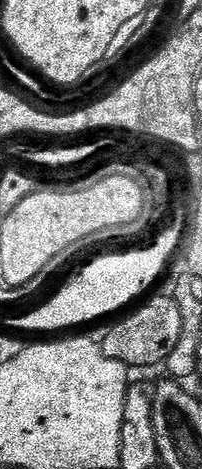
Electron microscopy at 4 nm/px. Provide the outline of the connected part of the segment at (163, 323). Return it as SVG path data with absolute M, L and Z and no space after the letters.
M170 296L154 297L151 301L145 301L122 315L127 317L119 316L119 321L107 331L106 338L101 338L104 355L108 355L108 359L116 359L123 367L130 368L131 365L134 369L146 369L149 365L160 364L161 361L162 364L169 362L176 343L180 343L184 319L180 315L177 300Z

